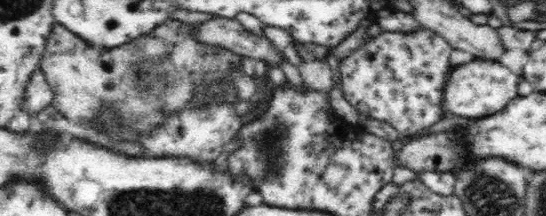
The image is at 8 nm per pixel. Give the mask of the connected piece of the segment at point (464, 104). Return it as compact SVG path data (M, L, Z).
M477 58L453 69L443 91L443 108L445 111L455 113L455 116L475 119L501 111L515 97L517 97L515 75L501 63Z

